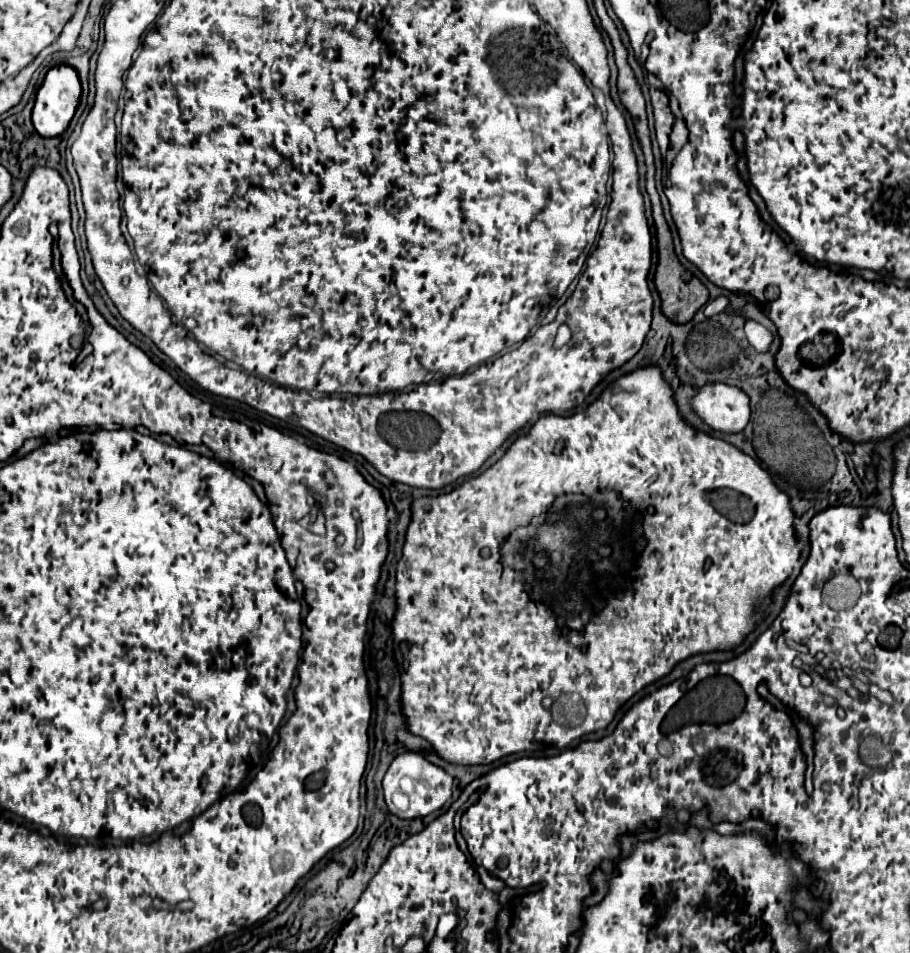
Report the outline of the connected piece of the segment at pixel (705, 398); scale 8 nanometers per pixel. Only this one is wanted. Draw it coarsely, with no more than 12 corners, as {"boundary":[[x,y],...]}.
{"boundary":[[708,382],[692,412],[714,432],[738,434],[750,422],[750,398]]}

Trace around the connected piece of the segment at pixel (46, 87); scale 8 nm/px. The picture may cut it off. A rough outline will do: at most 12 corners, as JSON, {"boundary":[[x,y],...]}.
{"boundary":[[74,68],[46,74],[32,110],[44,138],[64,134],[80,98]]}

